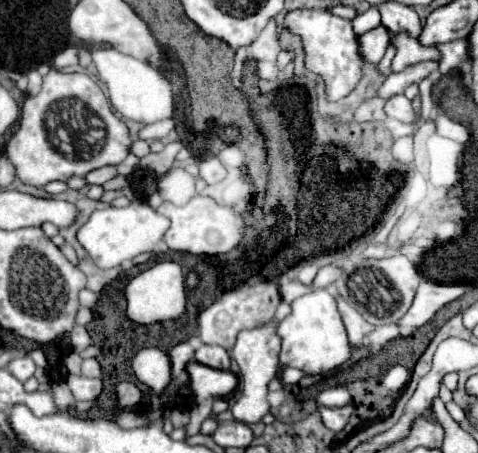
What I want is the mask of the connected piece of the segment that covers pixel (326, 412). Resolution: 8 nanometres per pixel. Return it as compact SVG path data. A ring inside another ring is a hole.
M320 406L318 412L320 412L320 416L322 416L322 422L324 422L330 430L340 432L340 430L346 426L350 414L352 414L352 406L342 406L342 408L326 408L326 406Z

